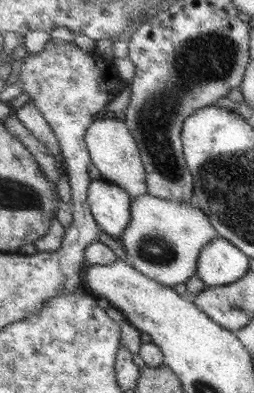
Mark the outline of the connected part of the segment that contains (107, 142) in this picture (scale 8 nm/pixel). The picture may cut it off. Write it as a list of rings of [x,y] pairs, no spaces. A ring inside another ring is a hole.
[[[97,118],[88,126],[84,139],[90,152],[90,160],[99,169],[103,180],[123,188],[132,198],[147,192],[139,149],[123,121],[117,118]]]

